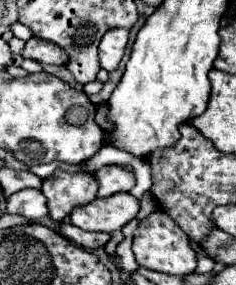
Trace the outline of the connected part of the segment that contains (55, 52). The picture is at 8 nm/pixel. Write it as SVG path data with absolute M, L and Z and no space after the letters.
M35 36L25 42L25 48L23 48L21 56L33 58L41 64L65 64L67 62L67 54L59 46L55 46L53 42L35 38Z

